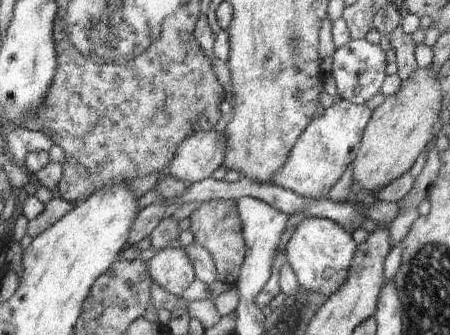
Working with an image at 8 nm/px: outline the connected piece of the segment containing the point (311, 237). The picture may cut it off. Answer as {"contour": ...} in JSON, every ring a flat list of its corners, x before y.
{"contour":[[311,217,303,219,296,226,284,253,300,286,307,288,309,292,330,297,335,290,339,290,339,286,343,286,343,282,346,282,356,250,357,245,352,234,340,224,327,218]]}

